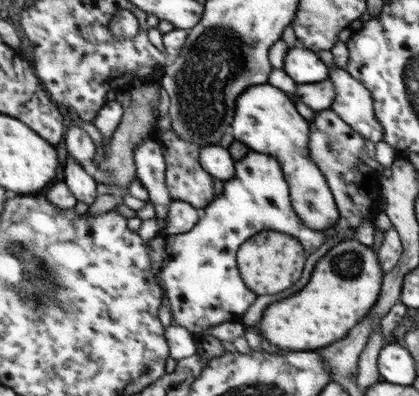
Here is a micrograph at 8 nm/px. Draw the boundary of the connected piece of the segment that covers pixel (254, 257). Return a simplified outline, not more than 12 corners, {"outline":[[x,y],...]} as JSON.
{"outline":[[261,231],[239,250],[255,294],[279,294],[305,270],[294,236]]}

